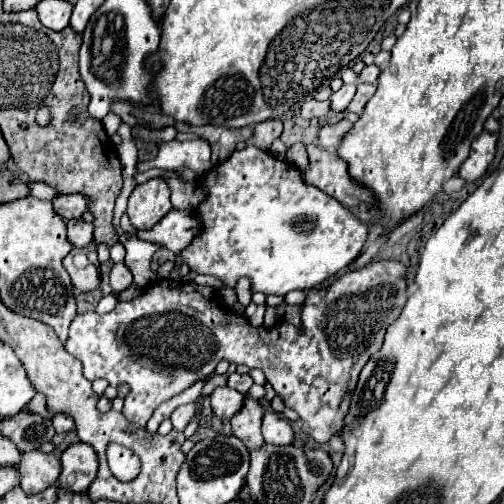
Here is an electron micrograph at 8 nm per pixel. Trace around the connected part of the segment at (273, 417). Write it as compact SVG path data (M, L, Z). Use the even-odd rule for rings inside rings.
M266 412L264 420L262 420L262 436L264 436L266 444L286 446L286 444L292 444L294 432L290 428L290 422L284 420L280 414Z

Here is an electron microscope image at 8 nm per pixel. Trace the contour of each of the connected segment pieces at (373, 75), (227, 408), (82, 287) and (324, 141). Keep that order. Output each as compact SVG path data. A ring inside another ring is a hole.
M370 64L370 66L366 66L364 70L362 70L362 74L358 76L358 80L360 82L372 82L372 84L376 84L376 80L378 80L378 74L380 74L380 68L376 66L376 64Z
M222 386L210 394L210 402L212 402L212 410L218 418L230 420L240 410L240 406L244 402L244 394L240 394L238 390L234 390L230 386Z
M88 246L88 248L72 248L72 252L64 258L64 266L72 278L72 284L80 290L80 292L88 292L88 290L94 290L98 288L100 284L100 262L98 262L98 256L96 256L96 250L94 246ZM76 254L84 254L88 258L88 264L86 266L76 266L74 262L74 256Z
M340 120L338 124L332 124L332 126L322 126L318 134L320 146L326 150L336 150L342 144L346 132L350 132L350 128L352 128L352 122L348 120Z

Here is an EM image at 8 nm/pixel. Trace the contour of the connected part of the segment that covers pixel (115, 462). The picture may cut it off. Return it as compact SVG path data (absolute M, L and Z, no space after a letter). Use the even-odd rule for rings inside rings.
M118 444L108 446L108 466L110 466L112 474L122 482L130 482L140 474L138 456Z

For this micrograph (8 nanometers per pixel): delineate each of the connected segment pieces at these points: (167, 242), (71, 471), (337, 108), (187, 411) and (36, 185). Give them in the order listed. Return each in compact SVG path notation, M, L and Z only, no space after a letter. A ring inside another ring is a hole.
M170 210L152 230L138 230L140 240L150 240L166 246L174 254L180 254L182 248L188 248L190 242L202 230L198 214L190 210Z
M76 442L60 454L60 460L60 486L70 492L86 492L98 474L98 456L94 448L84 442Z
M344 84L338 92L334 92L330 96L332 110L334 112L344 112L346 110L346 104L350 104L350 100L354 98L354 94L356 94L356 84Z
M204 398L197 399L195 402L177 407L171 414L170 420L173 428L177 431L184 431L188 422L196 416L198 410L202 408Z
M30 182L30 196L36 196L40 200L54 200L56 196L60 196L60 192L42 182Z

